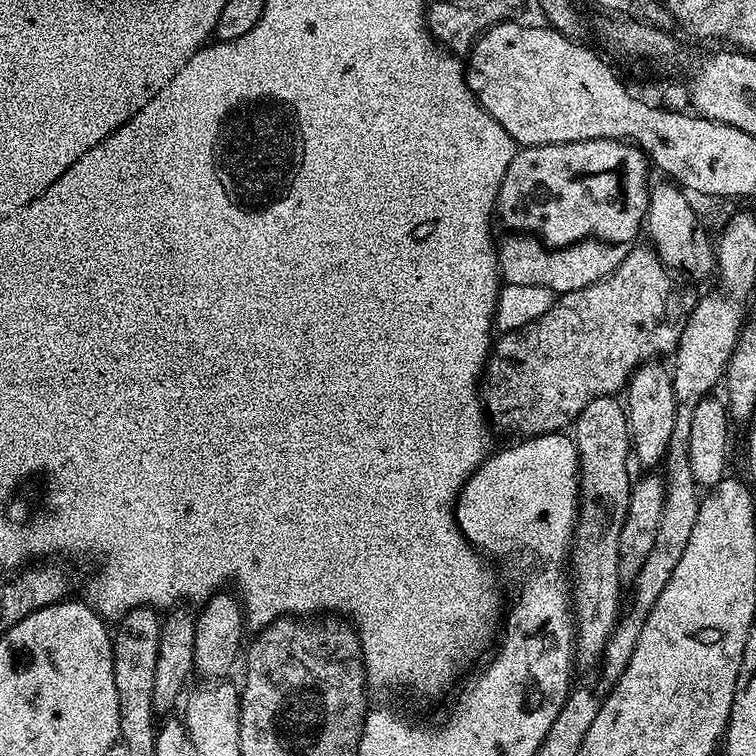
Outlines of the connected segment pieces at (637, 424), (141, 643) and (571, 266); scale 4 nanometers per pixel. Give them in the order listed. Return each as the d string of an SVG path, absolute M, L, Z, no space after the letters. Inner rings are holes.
M649 362L640 365L633 372L632 377L626 385L626 407L628 409L628 429L632 431L632 450L634 460L644 467L644 470L652 470L657 466L663 465L664 457L668 454L670 446L670 433L674 430L674 422L676 421L676 399L674 398L674 386L672 385L672 373L666 367L663 368L663 363Z
M155 608L130 610L115 625L112 653L114 654L114 690L118 690L121 741L128 736L157 734L158 713L154 704L154 673L158 663L161 627L162 616Z
M626 140L521 147L502 178L496 199L496 258L500 261L501 277L509 284L544 286L555 294L563 294L582 290L609 276L642 236L648 214L648 168L648 157Z

